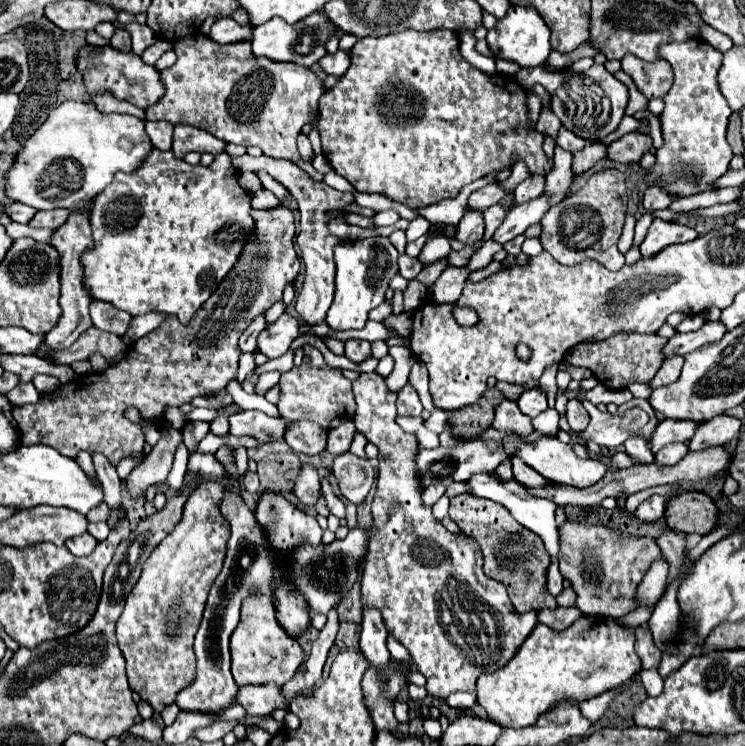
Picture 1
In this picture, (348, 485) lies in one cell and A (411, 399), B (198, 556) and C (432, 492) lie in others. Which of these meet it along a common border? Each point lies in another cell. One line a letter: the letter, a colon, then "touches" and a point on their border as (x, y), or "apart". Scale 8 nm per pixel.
A: apart
B: apart
C: apart

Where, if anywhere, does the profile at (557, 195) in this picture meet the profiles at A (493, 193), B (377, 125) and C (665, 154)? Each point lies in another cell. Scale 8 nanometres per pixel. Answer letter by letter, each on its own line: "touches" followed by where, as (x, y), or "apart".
A: apart
B: touches (551, 169)
C: apart

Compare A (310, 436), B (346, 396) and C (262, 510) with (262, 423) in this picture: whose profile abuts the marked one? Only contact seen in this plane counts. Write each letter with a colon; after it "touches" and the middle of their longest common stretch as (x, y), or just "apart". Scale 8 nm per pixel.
A: touches (286, 432)
B: touches (286, 418)
C: apart

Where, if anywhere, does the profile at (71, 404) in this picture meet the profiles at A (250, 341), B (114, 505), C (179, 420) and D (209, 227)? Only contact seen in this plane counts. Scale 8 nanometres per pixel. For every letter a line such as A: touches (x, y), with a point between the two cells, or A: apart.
A: touches (244, 331)
B: touches (105, 456)
C: touches (167, 407)
D: touches (222, 278)

